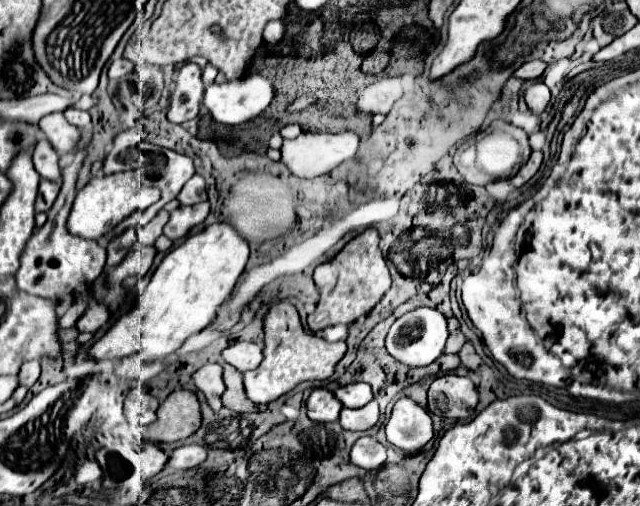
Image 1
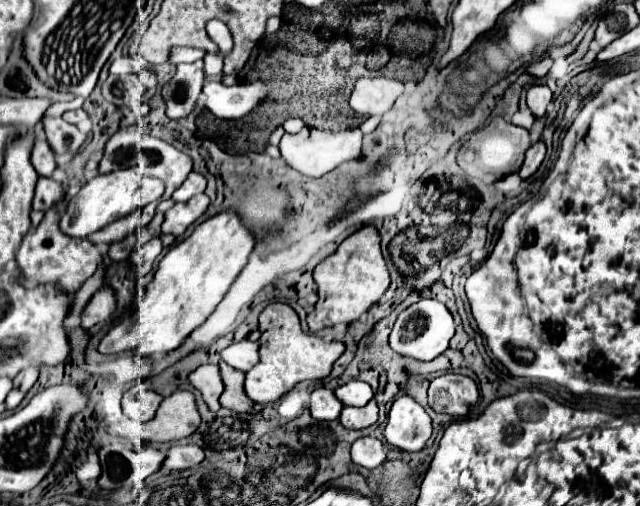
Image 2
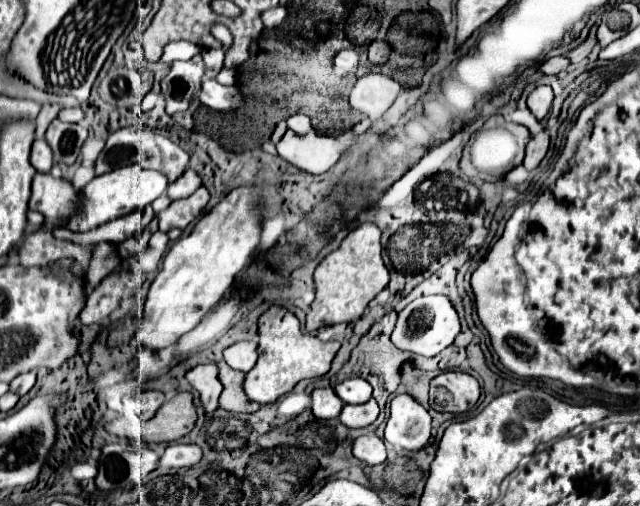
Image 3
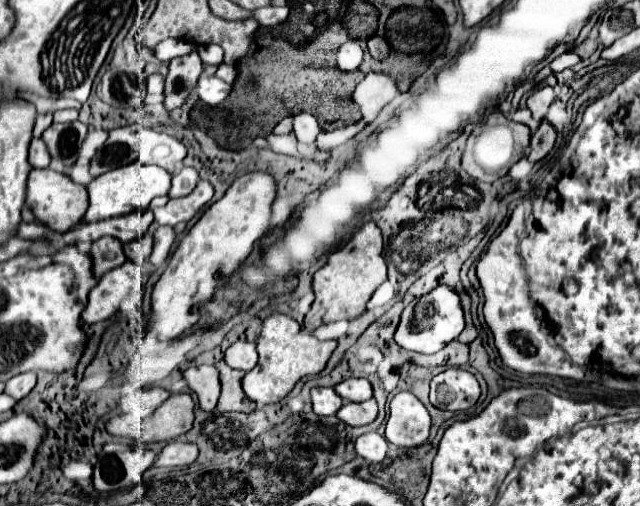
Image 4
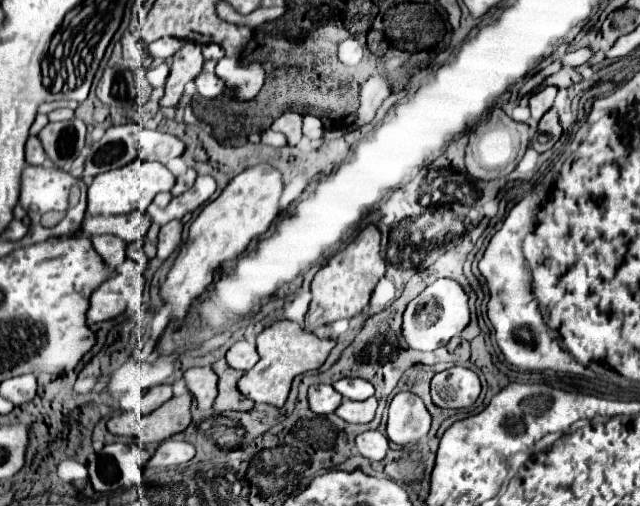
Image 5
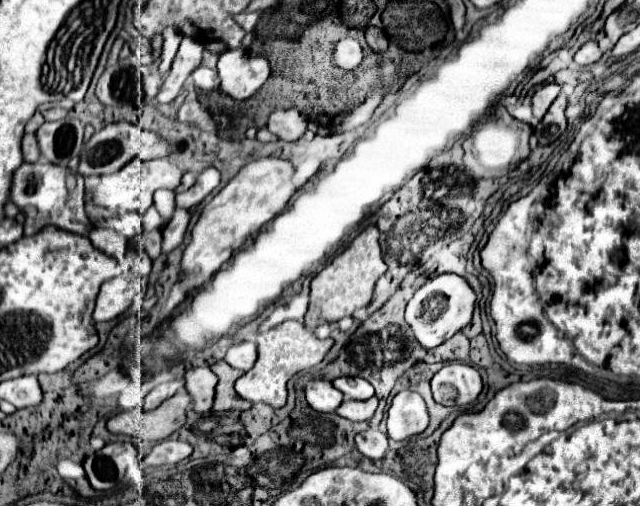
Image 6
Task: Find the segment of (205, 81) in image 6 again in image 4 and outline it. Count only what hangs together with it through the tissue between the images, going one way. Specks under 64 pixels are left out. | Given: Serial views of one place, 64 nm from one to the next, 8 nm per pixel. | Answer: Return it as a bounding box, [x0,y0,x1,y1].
[196,76,230,106]

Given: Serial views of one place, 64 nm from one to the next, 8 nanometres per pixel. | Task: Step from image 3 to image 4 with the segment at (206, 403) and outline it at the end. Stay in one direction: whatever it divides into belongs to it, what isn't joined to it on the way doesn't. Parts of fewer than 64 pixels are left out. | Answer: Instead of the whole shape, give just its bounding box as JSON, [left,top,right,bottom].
[184,366,220,412]

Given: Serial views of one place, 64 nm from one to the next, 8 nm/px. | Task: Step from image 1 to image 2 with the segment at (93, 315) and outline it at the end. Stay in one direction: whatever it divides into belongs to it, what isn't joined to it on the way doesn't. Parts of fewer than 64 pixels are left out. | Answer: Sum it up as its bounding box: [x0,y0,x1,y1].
[82,286,116,328]

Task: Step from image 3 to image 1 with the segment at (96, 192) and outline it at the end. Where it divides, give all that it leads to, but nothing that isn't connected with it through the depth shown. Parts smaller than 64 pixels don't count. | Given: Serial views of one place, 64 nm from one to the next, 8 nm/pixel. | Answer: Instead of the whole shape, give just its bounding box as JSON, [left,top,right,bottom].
[66,172,160,240]

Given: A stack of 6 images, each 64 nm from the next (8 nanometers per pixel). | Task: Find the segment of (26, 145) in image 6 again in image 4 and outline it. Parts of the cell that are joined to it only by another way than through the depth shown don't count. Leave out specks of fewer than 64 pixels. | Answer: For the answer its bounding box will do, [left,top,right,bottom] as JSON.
[28,138,50,168]

